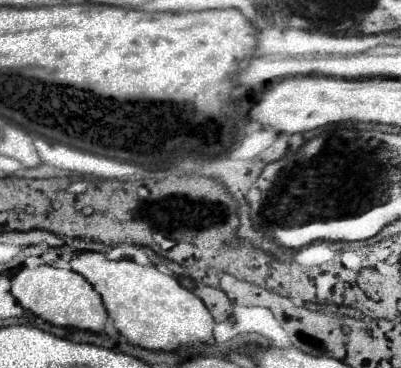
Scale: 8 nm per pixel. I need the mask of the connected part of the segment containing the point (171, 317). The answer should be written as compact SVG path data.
M83 252L71 260L71 268L79 272L103 298L103 304L107 308L109 318L113 320L115 328L135 346L141 346L145 350L161 350L161 352L175 352L181 346L193 346L193 344L213 344L213 328L215 320L203 300L195 296L191 290L183 288L173 276L161 274L155 266L139 266L133 260L107 260L103 254L97 252Z

